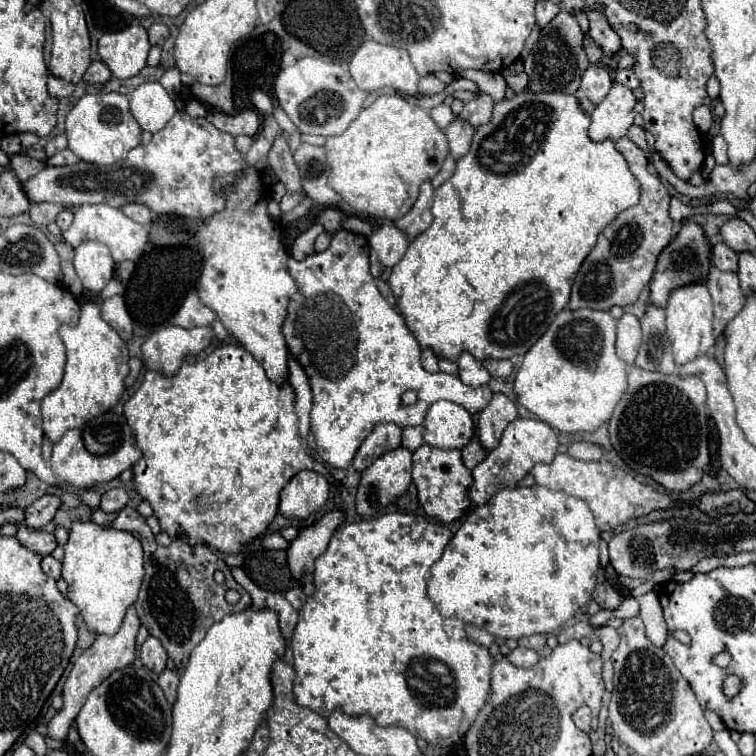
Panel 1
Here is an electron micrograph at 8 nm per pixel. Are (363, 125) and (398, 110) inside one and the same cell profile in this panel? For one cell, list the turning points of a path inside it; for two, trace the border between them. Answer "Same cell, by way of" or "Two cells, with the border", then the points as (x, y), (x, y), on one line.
Same cell, by way of (379, 111)

